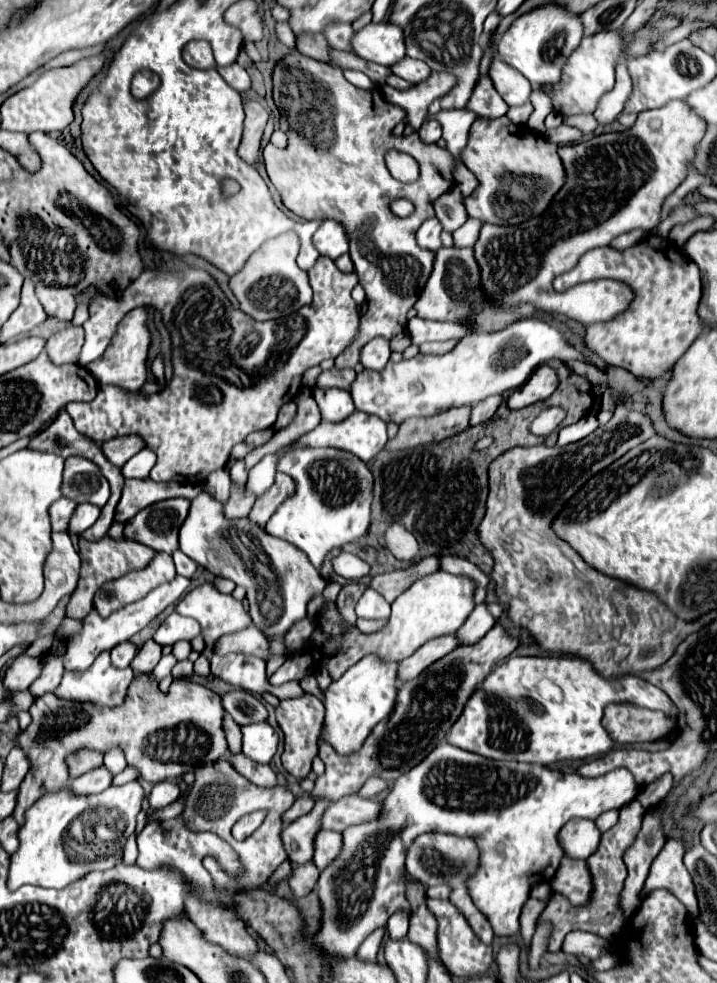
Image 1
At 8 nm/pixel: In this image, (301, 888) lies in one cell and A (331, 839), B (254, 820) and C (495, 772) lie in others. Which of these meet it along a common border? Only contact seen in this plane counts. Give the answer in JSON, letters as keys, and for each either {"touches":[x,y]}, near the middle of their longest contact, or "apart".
{"A":{"touches":[315,865]},"B":"apart","C":{"touches":[317,880]}}

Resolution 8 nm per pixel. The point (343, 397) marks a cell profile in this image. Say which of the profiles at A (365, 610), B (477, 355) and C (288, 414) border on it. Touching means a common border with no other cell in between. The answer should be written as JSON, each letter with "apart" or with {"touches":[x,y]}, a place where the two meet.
{"A":"apart","B":{"touches":[352,399]},"C":"apart"}

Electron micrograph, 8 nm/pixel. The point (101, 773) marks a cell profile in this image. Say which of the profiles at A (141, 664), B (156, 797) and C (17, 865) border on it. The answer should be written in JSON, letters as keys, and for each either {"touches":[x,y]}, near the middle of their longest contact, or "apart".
{"A":"apart","B":"apart","C":{"touches":[87,793]}}

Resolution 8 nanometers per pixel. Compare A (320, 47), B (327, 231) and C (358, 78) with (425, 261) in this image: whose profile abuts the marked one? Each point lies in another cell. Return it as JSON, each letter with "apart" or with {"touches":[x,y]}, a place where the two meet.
{"A":{"touches":[316,60]},"B":{"touches":[344,230]},"C":{"touches":[356,86]}}

